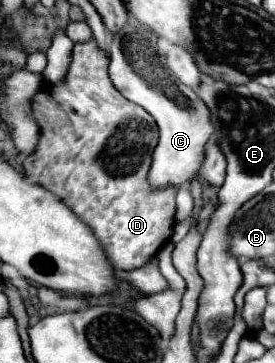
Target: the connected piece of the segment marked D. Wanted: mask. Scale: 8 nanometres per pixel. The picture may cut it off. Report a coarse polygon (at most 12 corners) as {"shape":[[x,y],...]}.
{"shape":[[76,44],[32,100],[22,160],[136,270],[170,240],[178,188],[152,188],[152,116]]}

